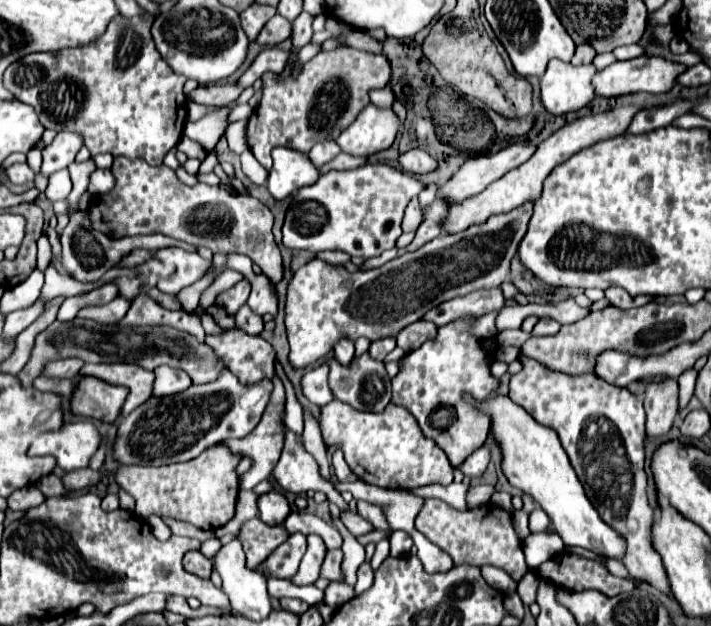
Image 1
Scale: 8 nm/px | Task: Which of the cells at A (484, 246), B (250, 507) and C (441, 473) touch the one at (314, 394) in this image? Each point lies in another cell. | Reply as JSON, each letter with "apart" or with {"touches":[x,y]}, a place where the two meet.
{"A":{"touches":[318,363]},"B":"apart","C":{"touches":[327,402]}}

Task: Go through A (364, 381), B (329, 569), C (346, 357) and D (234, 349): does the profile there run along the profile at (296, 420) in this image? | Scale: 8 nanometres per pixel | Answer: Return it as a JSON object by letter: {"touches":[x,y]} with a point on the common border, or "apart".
{"A":"apart","B":"apart","C":"apart","D":{"touches":[274,366]}}

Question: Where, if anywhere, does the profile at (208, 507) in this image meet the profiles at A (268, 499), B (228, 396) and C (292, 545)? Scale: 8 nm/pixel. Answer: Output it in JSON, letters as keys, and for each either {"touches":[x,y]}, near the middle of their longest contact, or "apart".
{"A":"apart","B":{"touches":[171,462]},"C":"apart"}

